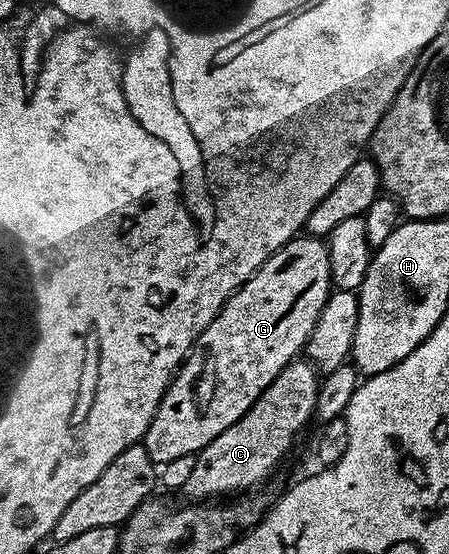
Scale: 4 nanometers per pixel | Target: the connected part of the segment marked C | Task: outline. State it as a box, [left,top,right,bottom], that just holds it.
[181,360,320,500]

